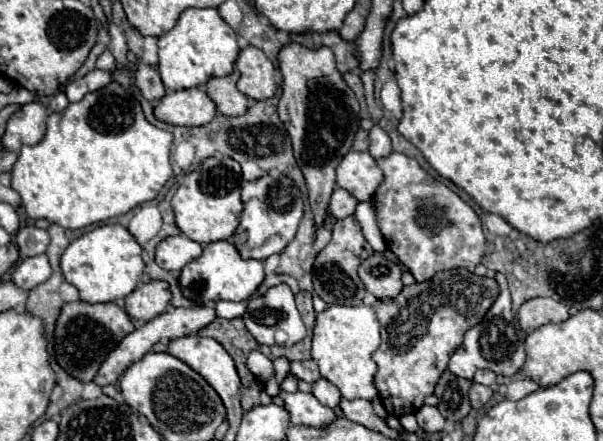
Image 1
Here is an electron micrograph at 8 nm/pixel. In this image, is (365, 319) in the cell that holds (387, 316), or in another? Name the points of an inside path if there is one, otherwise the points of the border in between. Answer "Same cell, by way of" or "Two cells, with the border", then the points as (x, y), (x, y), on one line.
Two cells, with the border (372, 306), (380, 325), (381, 334), (380, 347), (372, 354), (374, 362), (378, 365), (378, 371), (373, 381), (378, 397)

